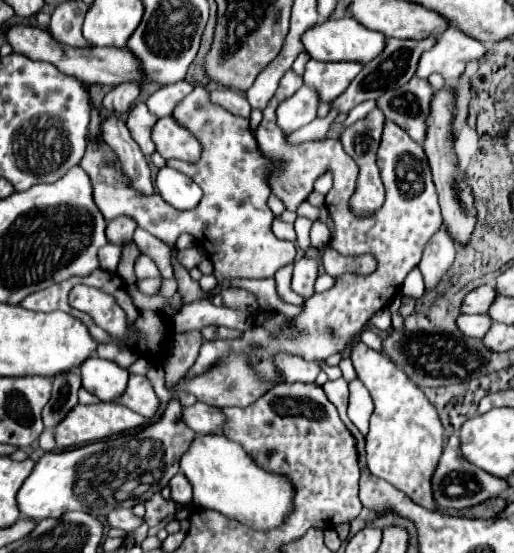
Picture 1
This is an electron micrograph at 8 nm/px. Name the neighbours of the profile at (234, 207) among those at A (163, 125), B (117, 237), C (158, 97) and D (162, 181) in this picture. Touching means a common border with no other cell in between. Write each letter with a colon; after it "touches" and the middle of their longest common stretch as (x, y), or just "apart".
A: touches (195, 136)
B: touches (127, 216)
C: touches (183, 99)
D: touches (192, 180)

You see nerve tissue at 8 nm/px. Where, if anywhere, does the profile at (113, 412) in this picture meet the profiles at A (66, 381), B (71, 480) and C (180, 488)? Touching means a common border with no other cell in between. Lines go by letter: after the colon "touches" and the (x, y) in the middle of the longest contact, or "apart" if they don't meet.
A: touches (66, 414)
B: touches (97, 440)
C: apart

